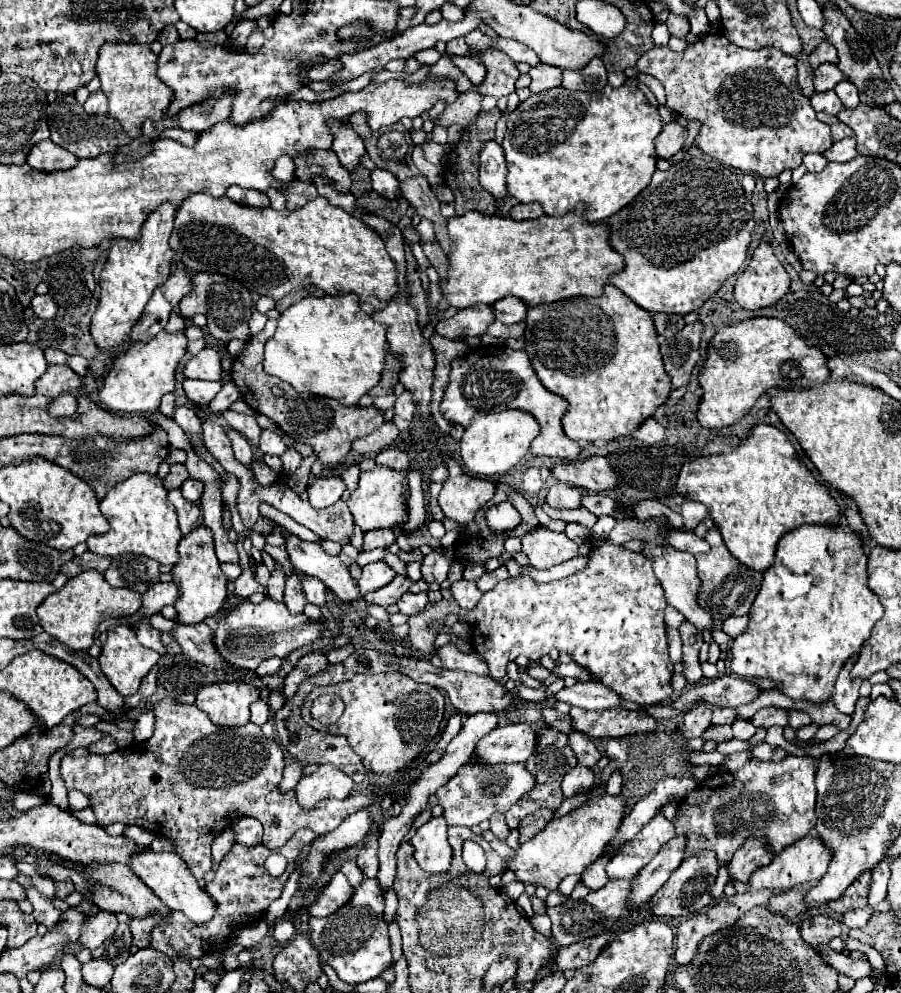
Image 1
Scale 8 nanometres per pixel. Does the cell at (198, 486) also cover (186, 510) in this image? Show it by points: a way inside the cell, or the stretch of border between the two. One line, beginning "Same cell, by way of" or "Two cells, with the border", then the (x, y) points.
Two cells, with the border (180, 488), (182, 490), (182, 495), (184, 496), (184, 499), (186, 499), (186, 501), (189, 501), (190, 503), (199, 504)

